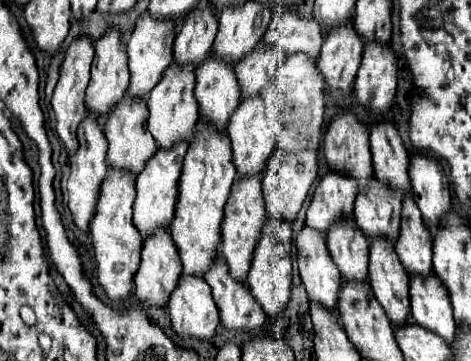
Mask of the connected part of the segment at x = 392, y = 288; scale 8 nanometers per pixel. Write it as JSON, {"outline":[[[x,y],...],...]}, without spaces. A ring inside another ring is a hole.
{"outline":[[[377,238],[377,242],[371,242],[369,248],[369,282],[373,292],[391,324],[401,326],[411,314],[409,274],[405,274],[405,268],[389,242],[381,242],[381,238]]]}

